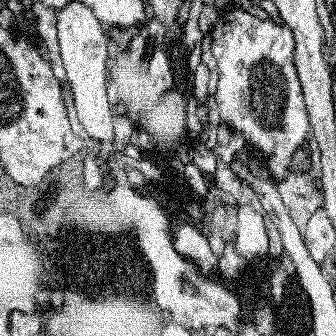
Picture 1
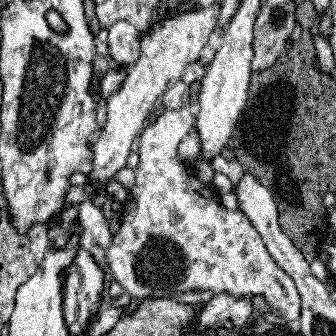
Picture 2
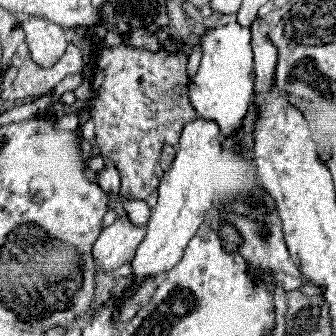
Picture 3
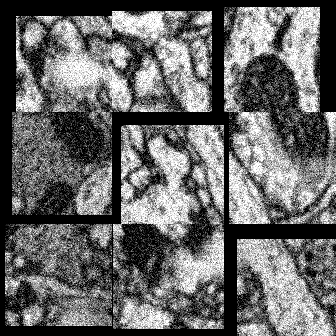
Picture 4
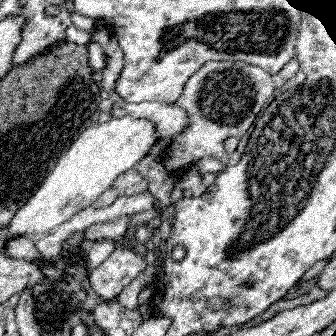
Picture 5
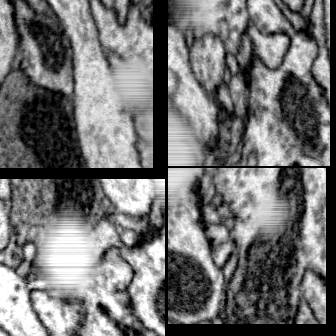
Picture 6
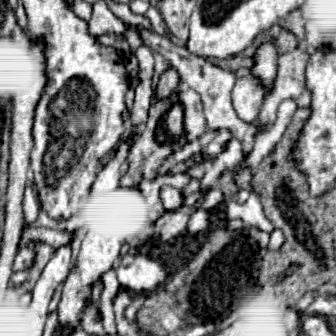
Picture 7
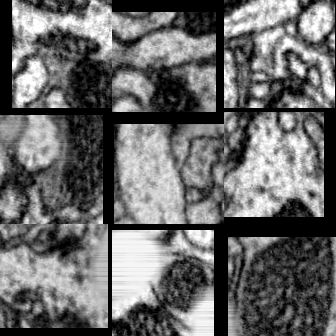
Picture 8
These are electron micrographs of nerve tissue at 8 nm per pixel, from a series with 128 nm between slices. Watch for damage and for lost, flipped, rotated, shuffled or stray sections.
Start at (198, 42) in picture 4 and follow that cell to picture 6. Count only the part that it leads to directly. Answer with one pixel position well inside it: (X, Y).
(207, 61)

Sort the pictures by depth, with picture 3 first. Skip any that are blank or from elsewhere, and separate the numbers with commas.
3, 8, 5, 6, 2, 4, 7, 1

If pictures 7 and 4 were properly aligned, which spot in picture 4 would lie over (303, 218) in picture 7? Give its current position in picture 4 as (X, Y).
(64, 177)

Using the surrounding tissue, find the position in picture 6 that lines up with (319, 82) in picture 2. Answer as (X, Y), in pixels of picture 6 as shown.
(3, 122)

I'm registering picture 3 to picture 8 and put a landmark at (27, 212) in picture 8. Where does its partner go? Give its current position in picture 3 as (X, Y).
(294, 242)

